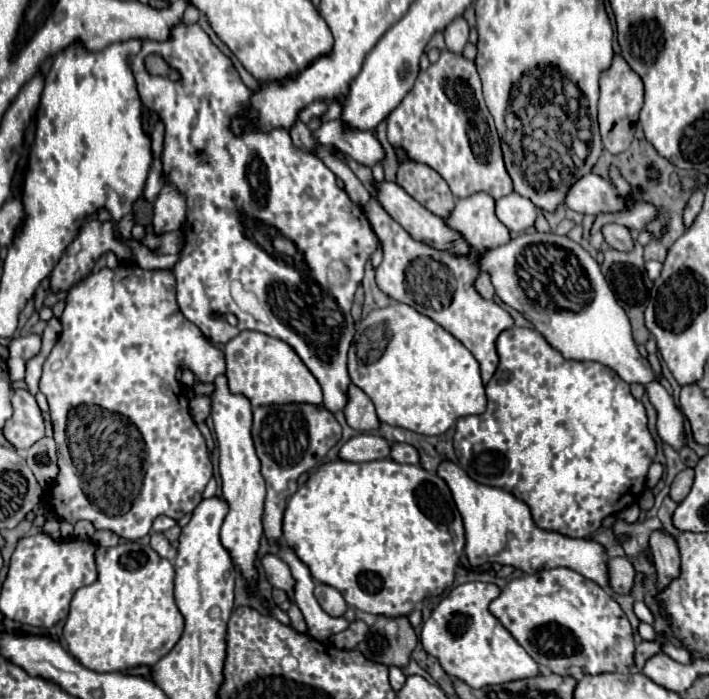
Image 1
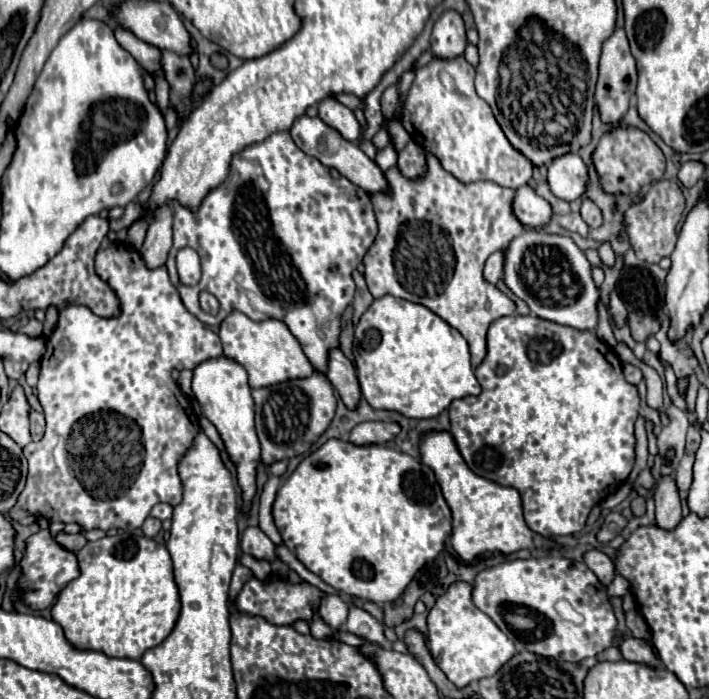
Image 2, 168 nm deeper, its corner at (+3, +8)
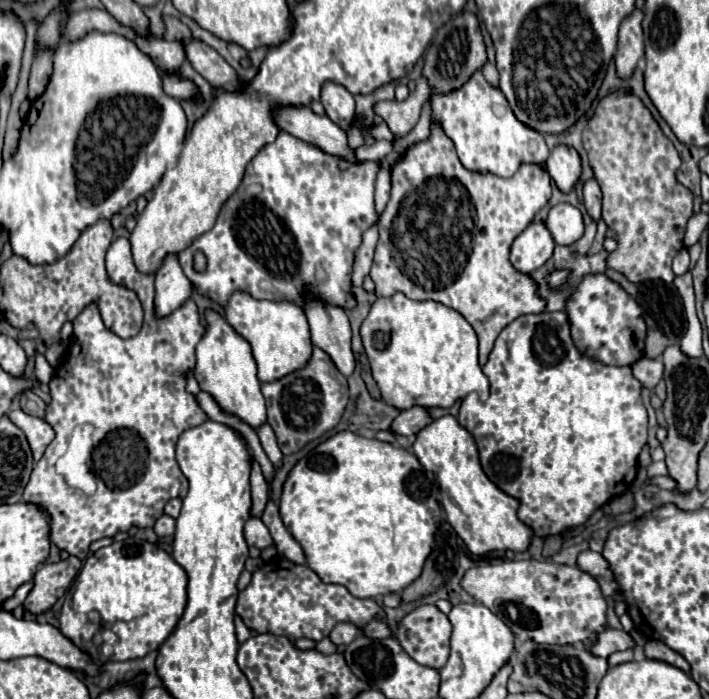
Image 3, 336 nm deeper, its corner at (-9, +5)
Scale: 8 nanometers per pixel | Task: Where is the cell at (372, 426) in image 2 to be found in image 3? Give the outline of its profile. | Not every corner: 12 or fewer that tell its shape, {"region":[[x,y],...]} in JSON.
{"region":[[424,406],[398,414],[392,430],[404,436],[418,434],[432,418]]}

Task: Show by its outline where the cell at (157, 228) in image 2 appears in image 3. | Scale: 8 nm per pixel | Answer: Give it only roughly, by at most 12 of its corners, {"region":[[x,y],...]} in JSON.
{"region":[[174,254],[156,272],[154,314],[166,318],[192,294]]}

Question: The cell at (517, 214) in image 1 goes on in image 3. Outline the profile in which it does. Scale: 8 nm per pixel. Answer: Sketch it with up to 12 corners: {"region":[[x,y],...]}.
{"region":[[572,204],[550,208],[546,224],[556,244],[572,246],[584,234]]}

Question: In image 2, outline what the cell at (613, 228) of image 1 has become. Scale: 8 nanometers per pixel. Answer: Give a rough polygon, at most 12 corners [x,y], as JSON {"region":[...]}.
{"region":[[590,199],[582,201],[580,215],[588,227],[604,223],[602,211]]}

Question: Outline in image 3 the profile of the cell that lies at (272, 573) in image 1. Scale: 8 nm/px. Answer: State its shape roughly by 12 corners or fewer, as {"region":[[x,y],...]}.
{"region":[[250,518],[244,526],[248,546],[258,550],[274,544],[260,518]]}

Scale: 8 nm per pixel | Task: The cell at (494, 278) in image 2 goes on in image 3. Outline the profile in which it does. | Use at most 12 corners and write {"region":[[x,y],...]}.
{"region":[[530,222],[514,240],[510,260],[530,274],[552,258],[546,222]]}

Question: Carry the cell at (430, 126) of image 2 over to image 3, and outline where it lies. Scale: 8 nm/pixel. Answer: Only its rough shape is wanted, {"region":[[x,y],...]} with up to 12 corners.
{"region":[[476,72],[432,96],[432,120],[470,170],[544,164],[544,136]]}

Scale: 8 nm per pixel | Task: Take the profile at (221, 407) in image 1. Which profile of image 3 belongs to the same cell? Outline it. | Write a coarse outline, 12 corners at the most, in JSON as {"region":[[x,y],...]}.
{"region":[[206,310],[194,378],[258,428],[266,404],[256,362],[218,312]]}

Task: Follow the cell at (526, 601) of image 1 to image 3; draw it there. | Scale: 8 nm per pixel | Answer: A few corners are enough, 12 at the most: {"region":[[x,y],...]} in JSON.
{"region":[[538,560],[460,586],[522,640],[590,646],[606,626],[586,572]]}

